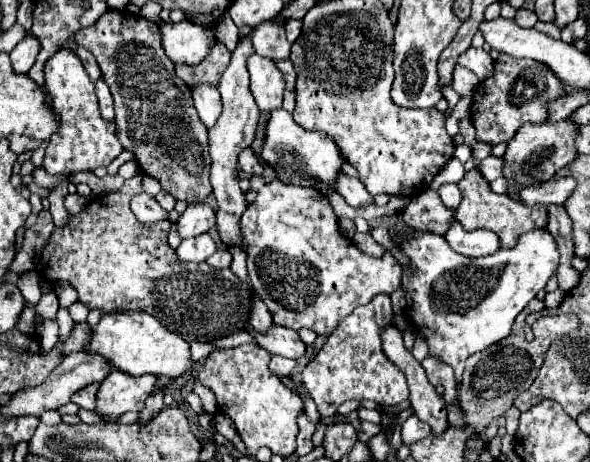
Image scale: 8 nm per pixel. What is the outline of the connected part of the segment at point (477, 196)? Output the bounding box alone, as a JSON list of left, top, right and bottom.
[455,168,547,248]

